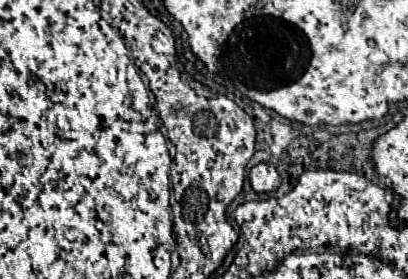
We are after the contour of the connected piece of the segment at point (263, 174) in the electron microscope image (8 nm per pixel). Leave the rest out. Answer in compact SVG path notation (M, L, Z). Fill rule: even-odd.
M259 163L249 171L249 181L251 187L257 193L269 193L275 191L281 185L281 177L277 173L277 169L271 163Z

